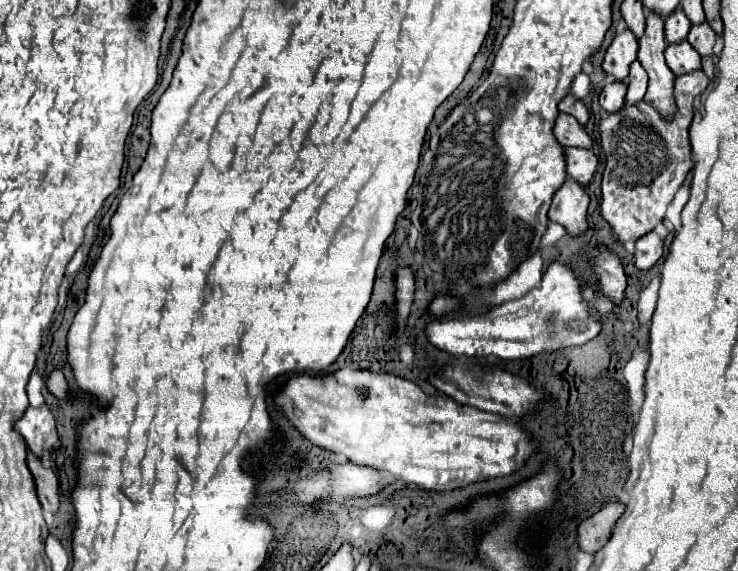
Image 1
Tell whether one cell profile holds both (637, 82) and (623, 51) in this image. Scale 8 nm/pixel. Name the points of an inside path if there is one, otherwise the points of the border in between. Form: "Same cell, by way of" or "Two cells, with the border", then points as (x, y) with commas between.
Two cells, with the border (625, 80), (629, 75), (630, 65), (637, 60)

